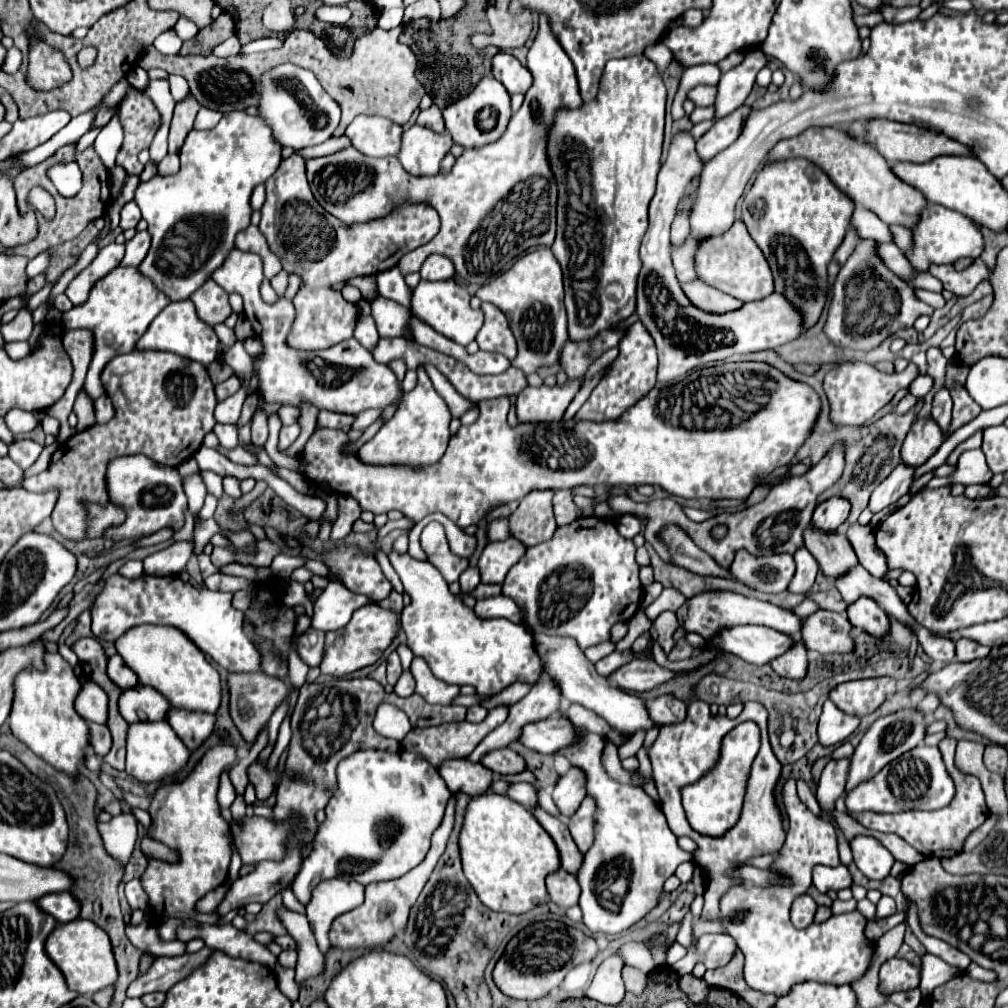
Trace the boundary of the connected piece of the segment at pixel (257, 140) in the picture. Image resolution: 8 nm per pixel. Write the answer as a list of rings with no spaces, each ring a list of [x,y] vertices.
[[[230,112],[212,130],[190,130],[186,142],[180,150],[180,172],[174,176],[154,176],[140,182],[134,190],[134,202],[142,210],[142,218],[148,222],[148,232],[152,236],[152,246],[138,266],[142,276],[148,276],[154,286],[164,292],[172,302],[186,300],[194,290],[210,278],[210,274],[226,260],[228,252],[234,248],[236,232],[250,224],[250,194],[254,186],[266,182],[280,166],[282,146],[274,142],[270,126],[258,116],[246,112]]]

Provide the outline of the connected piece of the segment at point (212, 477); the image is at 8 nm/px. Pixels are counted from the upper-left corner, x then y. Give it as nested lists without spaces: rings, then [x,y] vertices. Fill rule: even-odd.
[[[201,471],[202,479],[206,485],[209,494],[220,499],[223,495],[222,477],[212,471]]]

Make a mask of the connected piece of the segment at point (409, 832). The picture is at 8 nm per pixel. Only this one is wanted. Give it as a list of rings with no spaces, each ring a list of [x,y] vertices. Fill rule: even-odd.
[[[360,750],[344,758],[338,764],[338,790],[326,806],[326,820],[318,828],[318,834],[314,838],[314,850],[302,862],[302,868],[292,884],[294,896],[298,898],[298,902],[306,904],[314,886],[330,878],[356,880],[366,886],[370,882],[394,880],[404,876],[424,860],[430,848],[430,836],[442,822],[448,798],[450,790],[446,790],[446,782],[442,782],[438,770],[430,766],[420,754]]]

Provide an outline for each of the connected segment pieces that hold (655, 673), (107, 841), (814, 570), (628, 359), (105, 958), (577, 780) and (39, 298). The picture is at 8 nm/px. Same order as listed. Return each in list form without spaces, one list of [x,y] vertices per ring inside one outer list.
[[[632,660],[630,664],[610,674],[608,680],[626,692],[646,692],[670,680],[672,676],[674,676],[672,670],[660,668],[654,660]]]
[[[132,812],[114,816],[110,822],[98,822],[98,830],[104,840],[104,848],[122,864],[128,862],[136,838],[138,838],[138,820]]]
[[[800,548],[794,554],[794,562],[796,562],[796,574],[788,586],[788,592],[806,594],[812,588],[814,578],[818,574],[818,562],[806,548]]]
[[[642,322],[632,324],[624,338],[618,344],[620,354],[618,358],[606,368],[602,380],[598,382],[598,386],[592,390],[590,398],[586,400],[586,404],[578,410],[578,414],[574,416],[576,420],[592,420],[592,422],[606,422],[606,420],[614,420],[620,418],[626,410],[630,410],[630,406],[634,406],[634,402],[642,400],[642,396],[646,396],[657,379],[658,356],[657,349],[654,346],[652,336],[648,334],[648,330],[644,328]]]
[[[78,918],[68,924],[58,924],[46,940],[46,952],[54,964],[60,966],[68,988],[78,994],[96,994],[118,980],[118,968],[110,950],[110,938],[106,938],[106,932],[94,926],[94,922]]]
[[[572,766],[564,776],[560,776],[552,798],[562,816],[570,818],[586,798],[586,776],[582,774],[582,770]]]
[[[57,281],[48,283],[44,288],[42,288],[42,290],[38,291],[34,295],[32,295],[27,300],[28,308],[33,311],[40,304],[42,304],[43,302],[45,302],[46,299],[48,298],[50,292],[51,292],[52,286],[54,286],[54,284],[56,284],[56,282]]]

